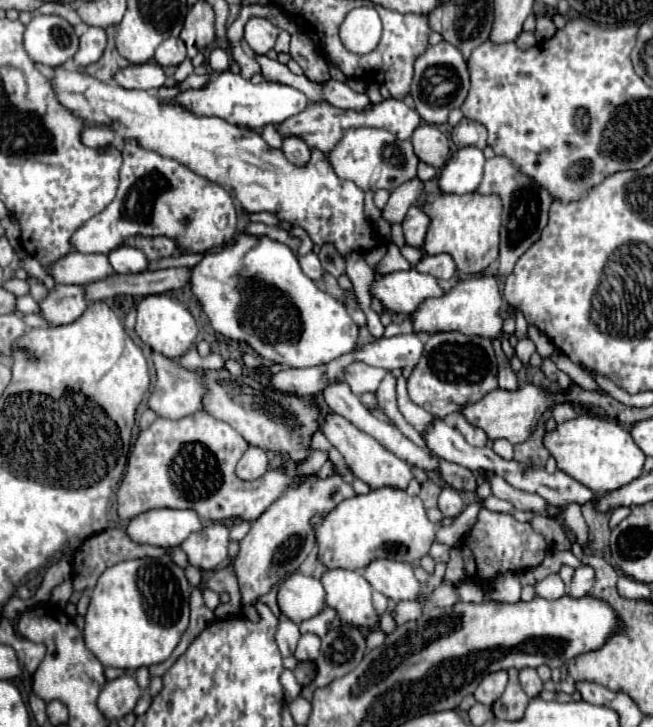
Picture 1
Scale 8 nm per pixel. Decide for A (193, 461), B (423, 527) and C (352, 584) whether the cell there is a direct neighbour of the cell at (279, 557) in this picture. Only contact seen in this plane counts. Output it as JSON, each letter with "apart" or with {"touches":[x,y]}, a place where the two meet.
{"A":{"touches":[278,498]},"B":{"touches":[325,513]},"C":"apart"}

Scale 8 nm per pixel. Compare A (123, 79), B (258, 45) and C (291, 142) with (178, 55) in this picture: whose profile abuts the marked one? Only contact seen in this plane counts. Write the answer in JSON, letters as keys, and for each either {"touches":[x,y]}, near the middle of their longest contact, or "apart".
{"A":{"touches":[160,64]},"B":"apart","C":"apart"}

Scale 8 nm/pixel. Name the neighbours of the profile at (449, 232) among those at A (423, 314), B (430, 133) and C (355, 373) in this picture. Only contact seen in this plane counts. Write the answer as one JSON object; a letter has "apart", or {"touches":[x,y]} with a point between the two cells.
{"A":{"touches":[473,275]},"B":"apart","C":"apart"}

